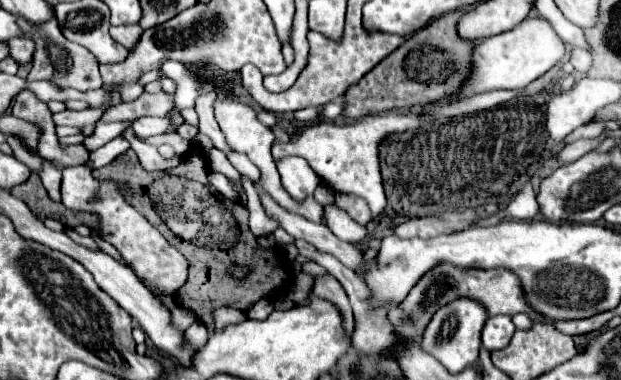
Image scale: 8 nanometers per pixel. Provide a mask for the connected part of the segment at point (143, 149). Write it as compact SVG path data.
M126 130L124 138L132 144L132 150L138 154L140 164L144 166L146 172L166 172L166 170L170 170L170 168L174 168L174 166L178 166L182 162L182 156L174 156L172 160L164 160L158 154L156 146L150 146L150 144L138 140L136 136L132 136L132 130Z

